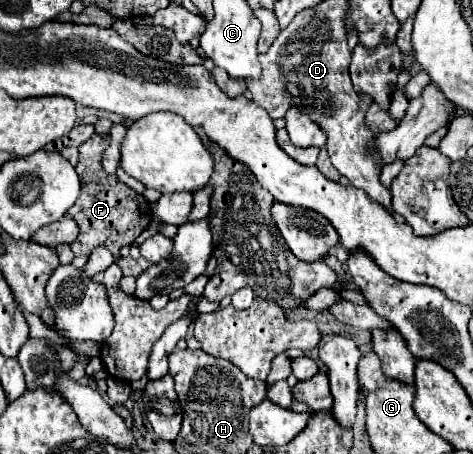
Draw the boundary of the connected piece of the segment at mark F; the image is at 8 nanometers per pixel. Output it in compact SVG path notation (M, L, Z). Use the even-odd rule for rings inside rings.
M94 134L84 144L78 146L80 160L76 164L76 172L82 180L82 192L74 202L74 206L68 210L68 214L76 220L80 228L78 238L70 244L76 256L90 254L92 248L104 244L114 254L114 258L118 258L120 248L132 244L142 234L142 230L152 222L150 202L144 196L130 190L126 184L122 184L116 176L108 176L102 170L100 156L108 148L108 144L110 144L108 134Z

